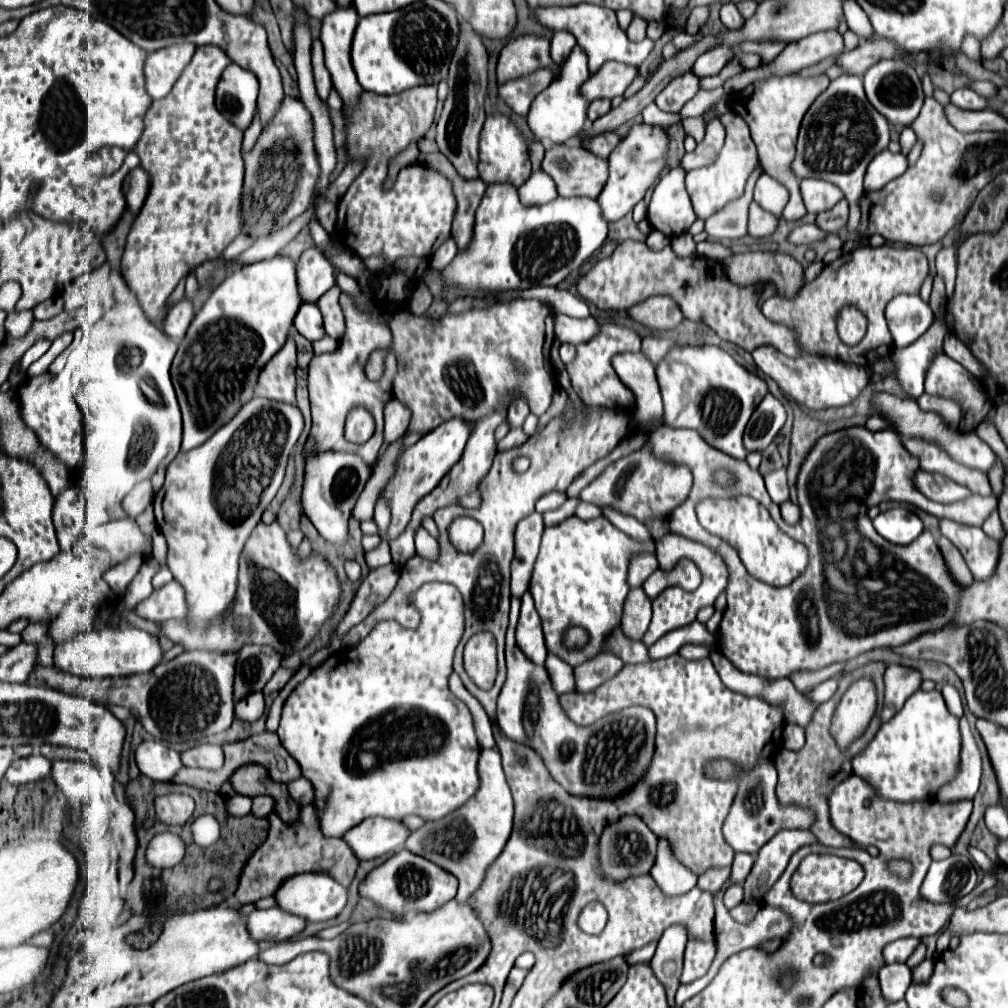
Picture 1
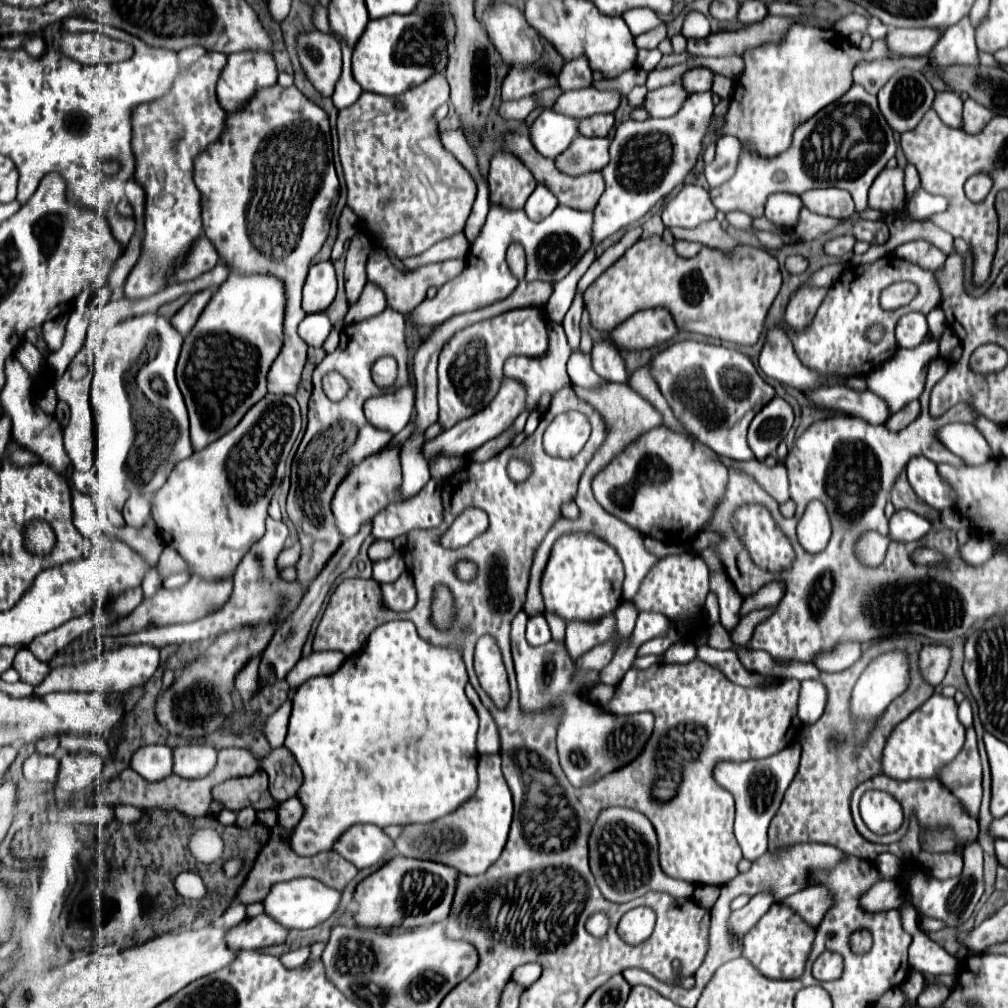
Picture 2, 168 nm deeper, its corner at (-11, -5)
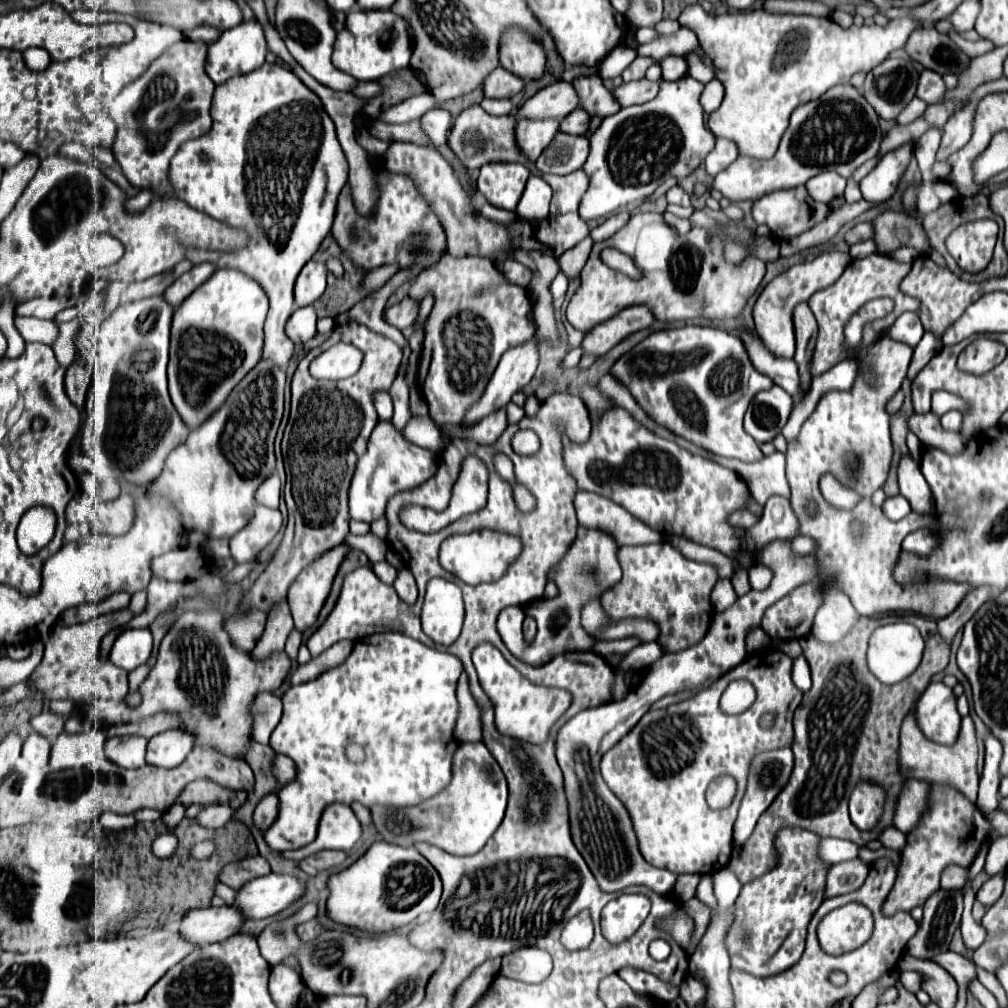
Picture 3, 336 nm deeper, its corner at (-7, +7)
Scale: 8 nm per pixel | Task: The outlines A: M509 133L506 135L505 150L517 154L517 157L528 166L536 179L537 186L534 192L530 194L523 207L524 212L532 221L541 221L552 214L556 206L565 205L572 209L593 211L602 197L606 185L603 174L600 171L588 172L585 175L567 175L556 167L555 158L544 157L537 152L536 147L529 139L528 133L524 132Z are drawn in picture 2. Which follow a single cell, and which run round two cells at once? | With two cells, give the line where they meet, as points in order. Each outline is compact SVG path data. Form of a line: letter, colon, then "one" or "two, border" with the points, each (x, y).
A: two, border (537, 184), (542, 182), (556, 197), (559, 204)

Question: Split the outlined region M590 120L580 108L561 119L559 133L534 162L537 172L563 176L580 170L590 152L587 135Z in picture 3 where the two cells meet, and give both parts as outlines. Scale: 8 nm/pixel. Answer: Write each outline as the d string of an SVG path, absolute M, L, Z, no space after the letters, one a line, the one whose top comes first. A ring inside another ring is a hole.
M577 108L567 117L560 120L559 132L567 133L569 135L587 135L588 127L590 126L590 116L583 112L582 109Z
M556 133L548 147L536 159L537 172L549 175L569 175L584 165L590 152L588 135Z

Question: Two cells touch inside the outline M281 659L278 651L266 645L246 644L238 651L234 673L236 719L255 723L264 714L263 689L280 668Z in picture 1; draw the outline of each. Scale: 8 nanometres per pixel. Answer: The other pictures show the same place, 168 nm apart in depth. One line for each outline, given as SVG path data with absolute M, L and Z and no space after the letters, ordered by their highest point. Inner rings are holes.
M246 644L238 651L234 673L234 701L251 692L263 691L276 670L280 668L282 655L274 648L259 644Z
M263 691L251 692L251 694L234 701L236 719L247 723L255 723L264 714L264 695Z

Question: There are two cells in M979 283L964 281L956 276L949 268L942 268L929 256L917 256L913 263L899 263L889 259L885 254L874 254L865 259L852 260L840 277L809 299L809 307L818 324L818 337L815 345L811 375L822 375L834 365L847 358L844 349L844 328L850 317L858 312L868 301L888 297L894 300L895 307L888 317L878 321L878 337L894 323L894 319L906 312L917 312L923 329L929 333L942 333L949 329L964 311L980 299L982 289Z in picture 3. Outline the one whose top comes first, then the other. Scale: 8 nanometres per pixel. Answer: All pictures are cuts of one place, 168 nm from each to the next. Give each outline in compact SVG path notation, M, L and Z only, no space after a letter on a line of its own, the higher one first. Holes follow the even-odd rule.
M874 254L865 259L852 260L840 277L820 291L817 291L809 299L809 307L818 324L818 337L815 345L812 363L810 364L811 375L822 375L834 365L847 358L844 349L844 328L850 317L858 312L868 301L888 297L894 300L895 307L888 317L881 317L878 321L878 337L884 335L885 330L894 323L894 319L906 312L918 312L920 303L900 290L900 282L908 275L911 264L899 263L889 259L885 254Z
M918 255L911 263L908 275L900 282L900 290L920 303L917 314L925 332L942 333L960 319L970 304L980 299L982 289L978 284L960 279L949 268L936 265L929 256Z

